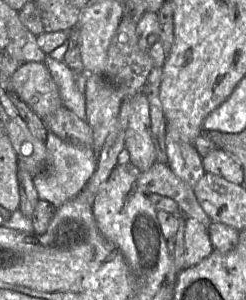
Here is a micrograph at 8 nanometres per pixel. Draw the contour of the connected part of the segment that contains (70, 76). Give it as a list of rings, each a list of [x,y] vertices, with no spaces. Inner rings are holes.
[[[48,55],[43,63],[58,87],[63,105],[82,120],[86,120],[86,101],[84,95],[86,73],[76,74],[64,61],[57,61]]]

